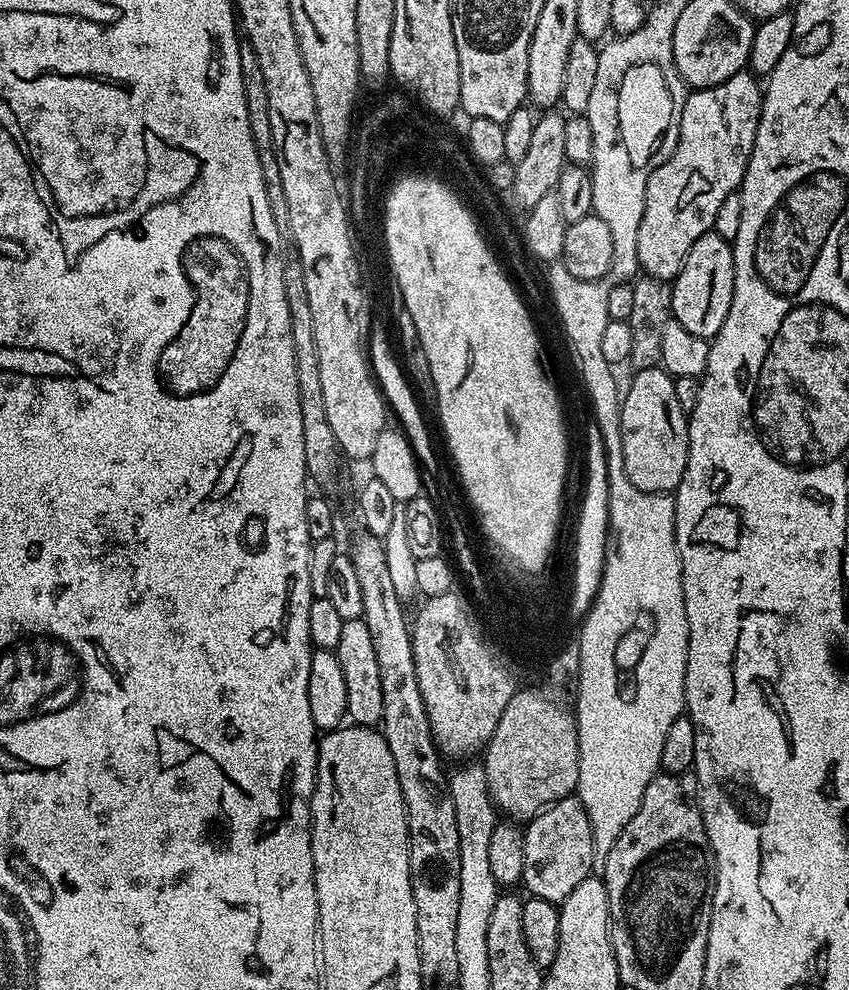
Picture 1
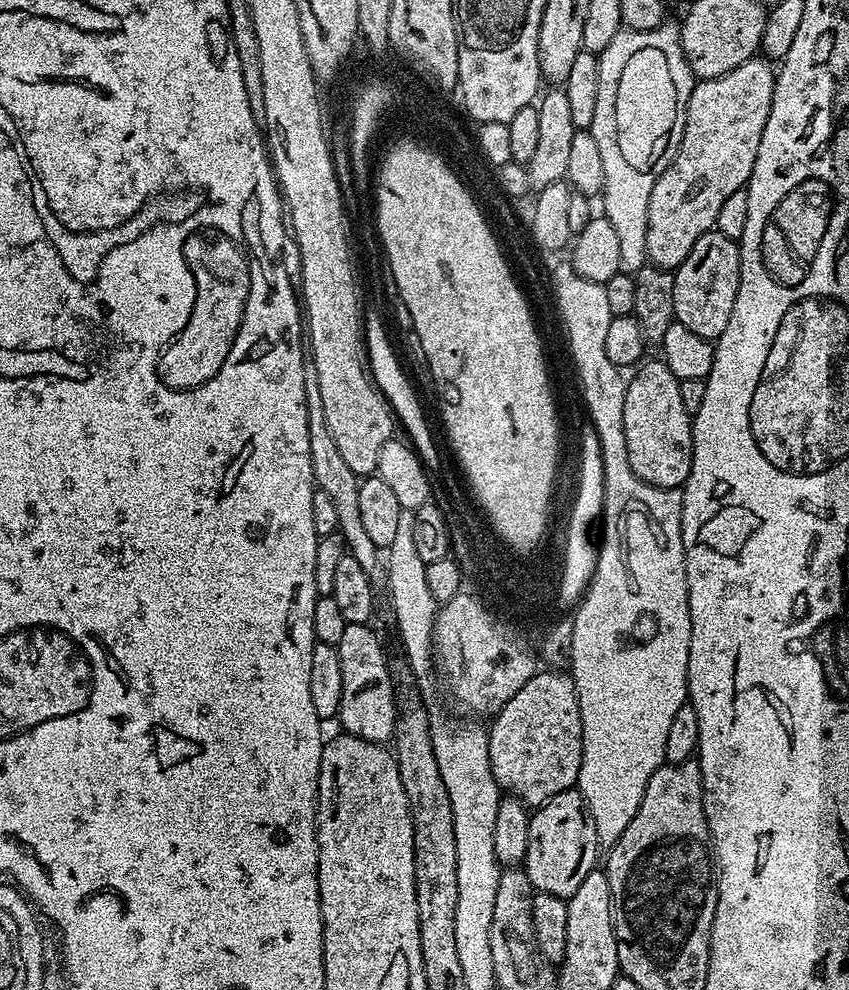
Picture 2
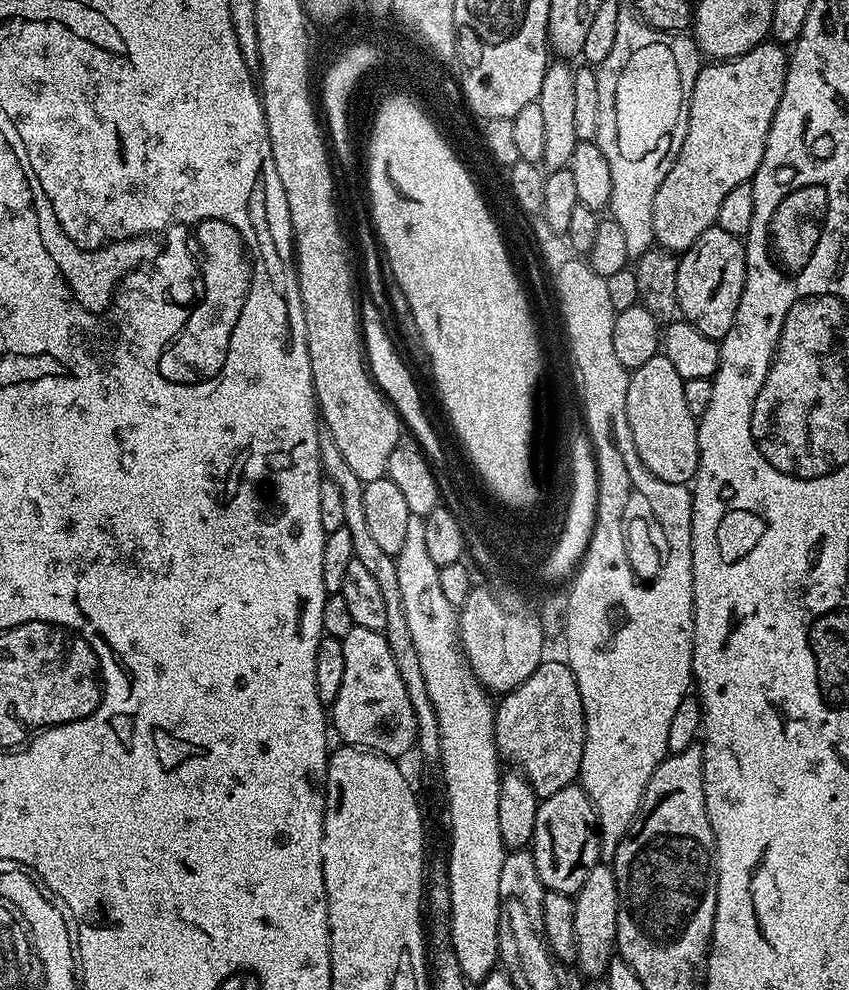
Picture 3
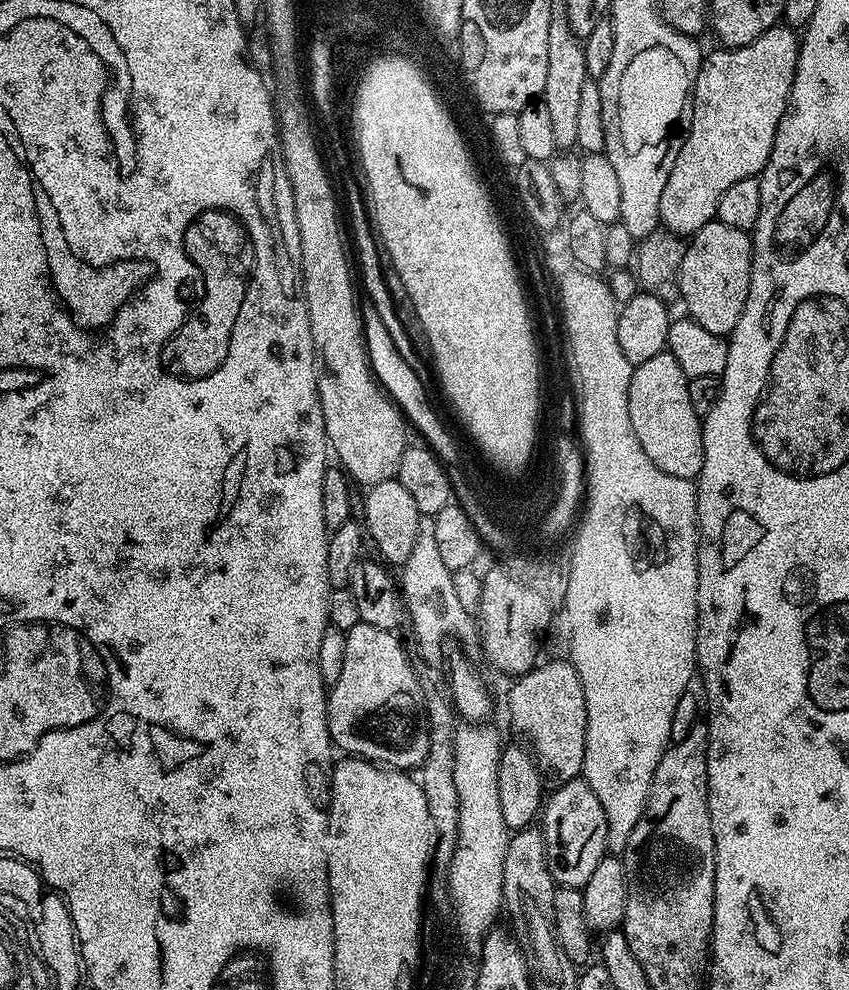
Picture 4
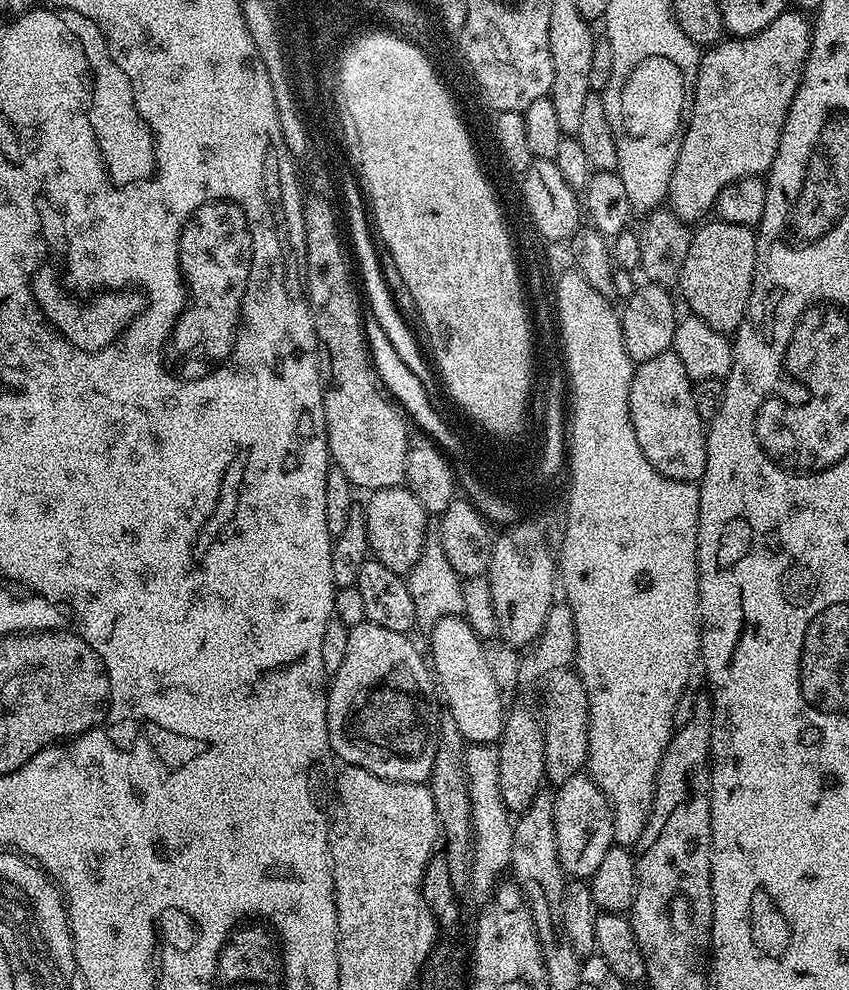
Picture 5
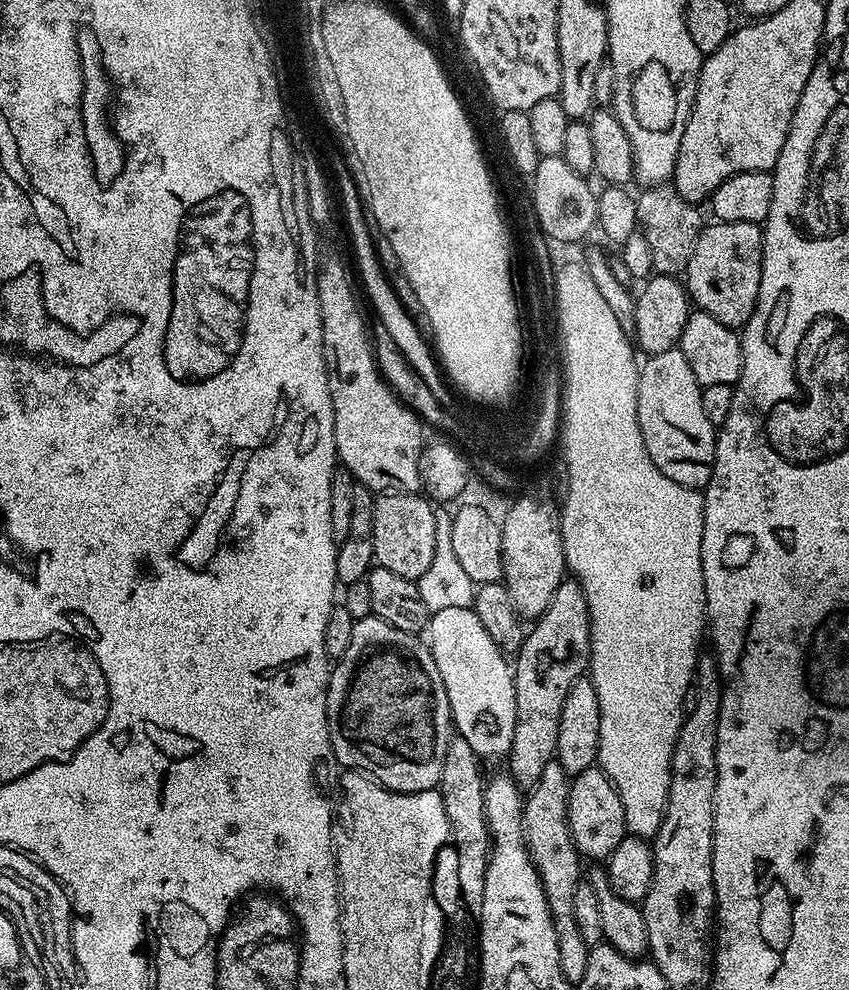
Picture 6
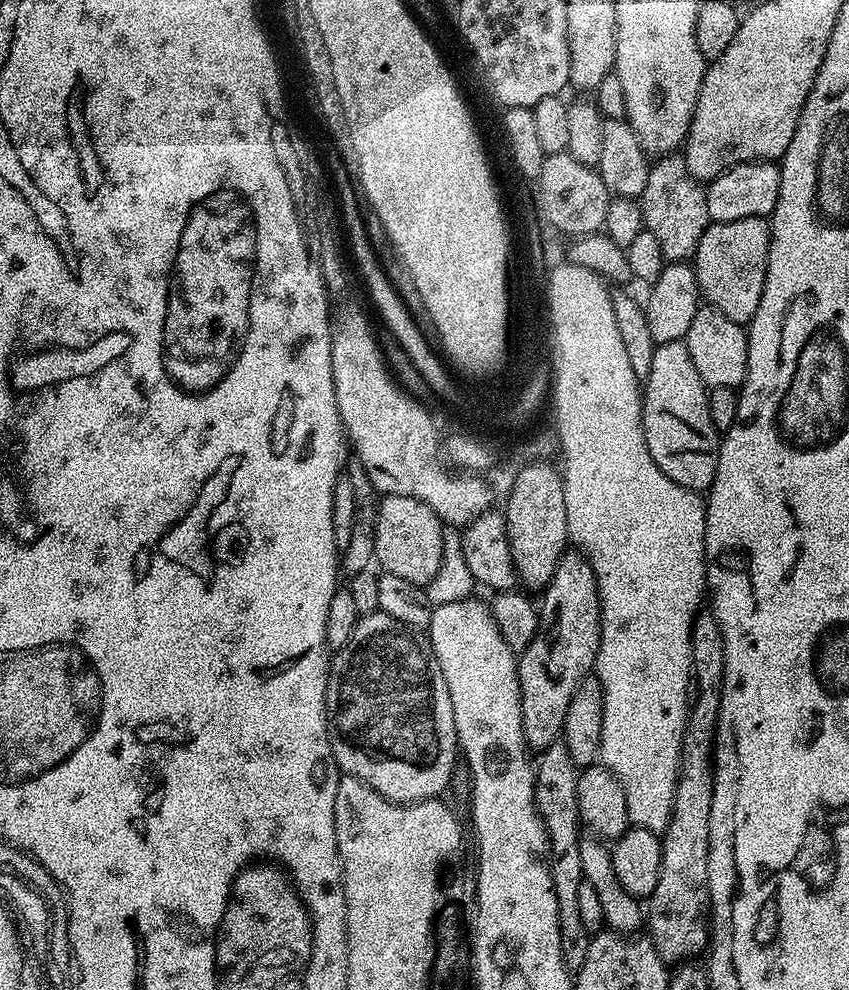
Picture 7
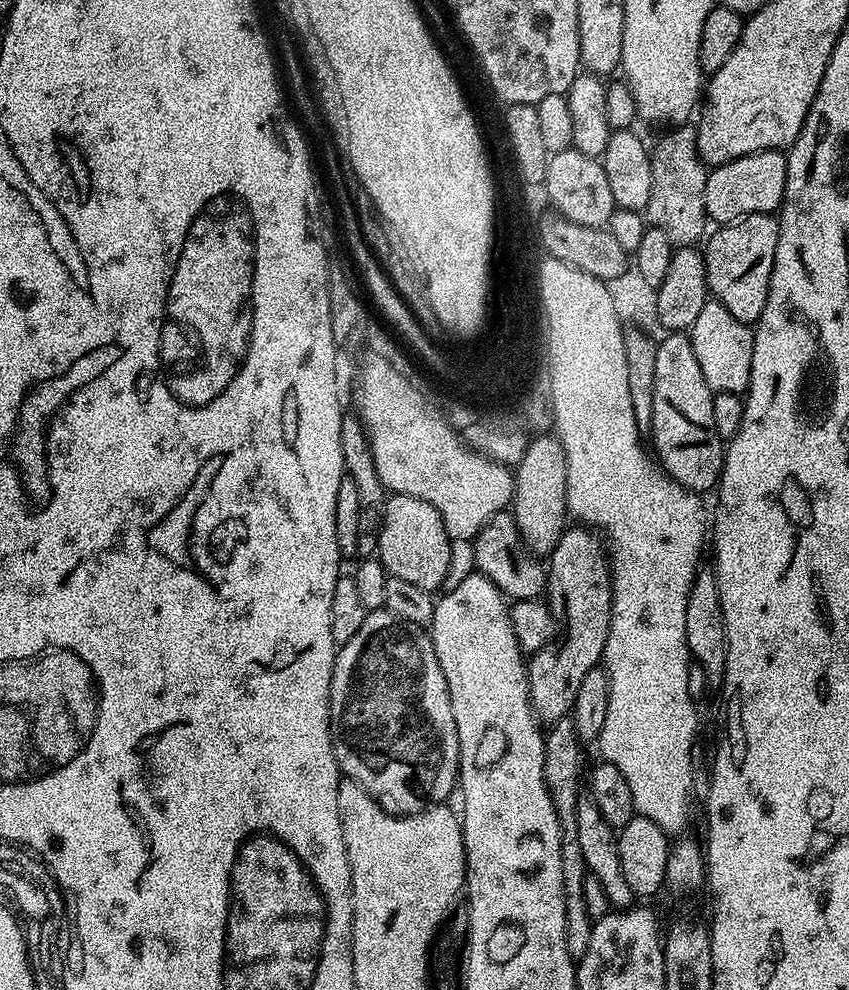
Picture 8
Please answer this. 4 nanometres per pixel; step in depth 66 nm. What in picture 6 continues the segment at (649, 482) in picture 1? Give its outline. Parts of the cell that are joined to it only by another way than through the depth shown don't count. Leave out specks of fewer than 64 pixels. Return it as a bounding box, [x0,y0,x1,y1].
[638,347,717,490]

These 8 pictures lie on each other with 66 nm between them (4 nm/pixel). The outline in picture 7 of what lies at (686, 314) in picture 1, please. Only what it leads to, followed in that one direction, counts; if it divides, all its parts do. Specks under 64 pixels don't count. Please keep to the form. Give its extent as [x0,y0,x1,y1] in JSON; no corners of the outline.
[694,216,772,326]

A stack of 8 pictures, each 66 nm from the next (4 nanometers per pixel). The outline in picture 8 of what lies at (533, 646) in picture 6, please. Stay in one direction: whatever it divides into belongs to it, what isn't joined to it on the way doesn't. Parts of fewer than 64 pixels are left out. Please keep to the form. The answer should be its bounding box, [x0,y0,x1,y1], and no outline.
[527,526,612,722]

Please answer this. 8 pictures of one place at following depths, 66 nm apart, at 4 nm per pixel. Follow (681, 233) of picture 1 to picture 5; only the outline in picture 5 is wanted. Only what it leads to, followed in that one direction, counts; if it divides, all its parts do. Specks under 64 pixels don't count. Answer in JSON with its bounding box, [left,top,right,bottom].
[666,10,812,221]

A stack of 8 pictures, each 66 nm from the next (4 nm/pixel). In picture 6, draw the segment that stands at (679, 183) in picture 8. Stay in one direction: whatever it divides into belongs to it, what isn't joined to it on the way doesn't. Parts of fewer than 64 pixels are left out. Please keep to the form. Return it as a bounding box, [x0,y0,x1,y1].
[636,183,702,277]

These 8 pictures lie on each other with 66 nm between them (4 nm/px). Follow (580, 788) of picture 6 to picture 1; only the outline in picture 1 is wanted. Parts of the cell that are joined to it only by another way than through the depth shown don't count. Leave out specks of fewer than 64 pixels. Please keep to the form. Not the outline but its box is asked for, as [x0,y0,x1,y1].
[522,794,594,906]

